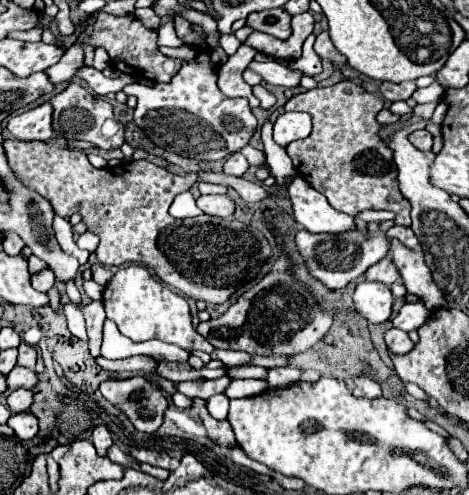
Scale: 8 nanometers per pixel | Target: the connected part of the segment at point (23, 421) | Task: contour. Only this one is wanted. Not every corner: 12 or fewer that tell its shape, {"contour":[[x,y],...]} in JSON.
{"contour":[[16,413],[8,419],[18,439],[28,441],[38,433],[34,413]]}

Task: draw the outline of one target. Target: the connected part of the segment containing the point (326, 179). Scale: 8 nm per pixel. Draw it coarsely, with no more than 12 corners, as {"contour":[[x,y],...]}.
{"contour":[[352,81],[294,95],[312,133],[286,147],[298,175],[348,215],[410,225],[376,115]]}

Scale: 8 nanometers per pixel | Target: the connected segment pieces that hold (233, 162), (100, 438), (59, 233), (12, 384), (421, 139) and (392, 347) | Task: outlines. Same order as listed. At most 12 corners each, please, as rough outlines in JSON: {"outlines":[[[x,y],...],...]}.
{"outlines":[[[240,153],[224,163],[226,175],[242,177],[248,161]],[[104,425],[94,427],[90,441],[98,455],[106,455],[112,435]],[[54,215],[54,237],[68,255],[86,265],[88,251],[78,249],[72,225]],[[26,367],[8,373],[8,389],[32,389],[36,373]],[[426,129],[410,133],[410,143],[420,151],[432,149]],[[388,329],[386,343],[394,355],[414,347],[408,333]]]}

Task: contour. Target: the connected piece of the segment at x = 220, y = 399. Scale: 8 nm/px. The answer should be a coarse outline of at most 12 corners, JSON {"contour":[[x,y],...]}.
{"contour":[[224,393],[206,401],[212,417],[226,419],[228,397]]}

